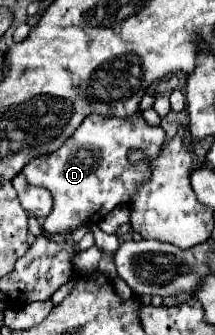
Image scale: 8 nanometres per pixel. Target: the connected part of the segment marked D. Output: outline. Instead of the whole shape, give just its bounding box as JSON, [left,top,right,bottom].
[21,113,165,235]

